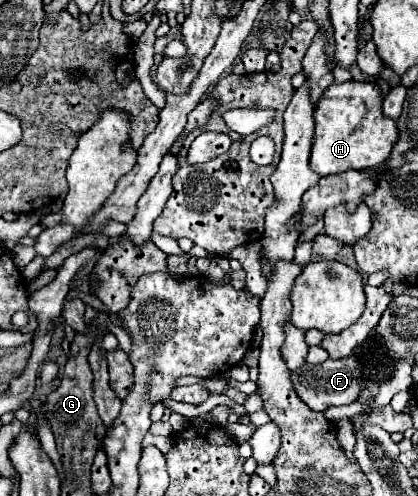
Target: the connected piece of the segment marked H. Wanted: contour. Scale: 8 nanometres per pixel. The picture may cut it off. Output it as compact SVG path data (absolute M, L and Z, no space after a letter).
M356 80L330 84L314 108L314 142L310 152L310 168L320 176L344 170L374 168L388 158L394 140L398 140L398 128L394 120L384 118L380 88L376 84Z

